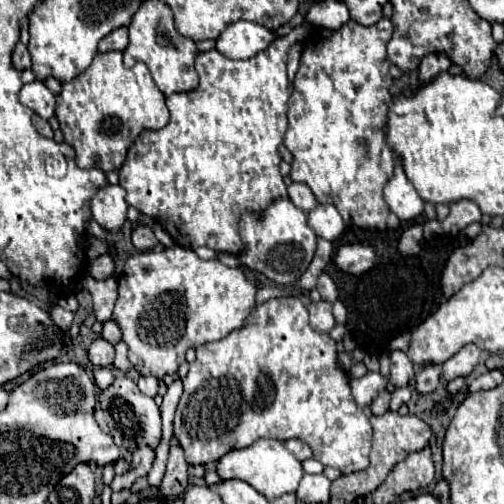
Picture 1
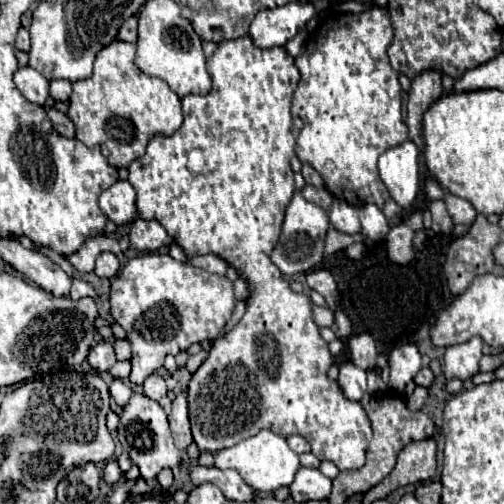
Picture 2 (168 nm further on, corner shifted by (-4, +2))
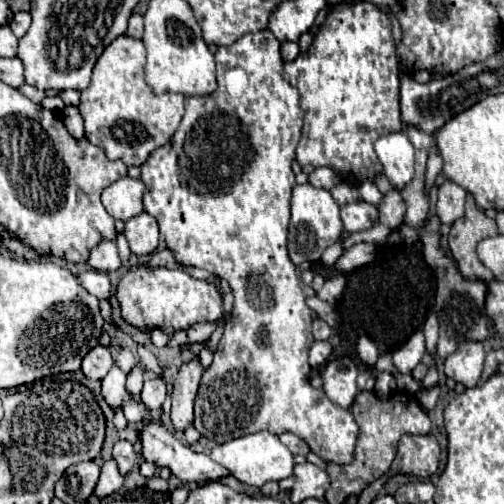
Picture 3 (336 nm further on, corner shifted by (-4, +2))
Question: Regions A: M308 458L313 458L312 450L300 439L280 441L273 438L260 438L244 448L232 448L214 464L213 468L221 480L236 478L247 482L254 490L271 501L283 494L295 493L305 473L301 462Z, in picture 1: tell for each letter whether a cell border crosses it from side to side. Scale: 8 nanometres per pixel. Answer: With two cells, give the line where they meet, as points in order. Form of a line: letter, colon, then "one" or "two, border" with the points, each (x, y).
A: two, border (285, 441), (285, 447), (300, 463)

